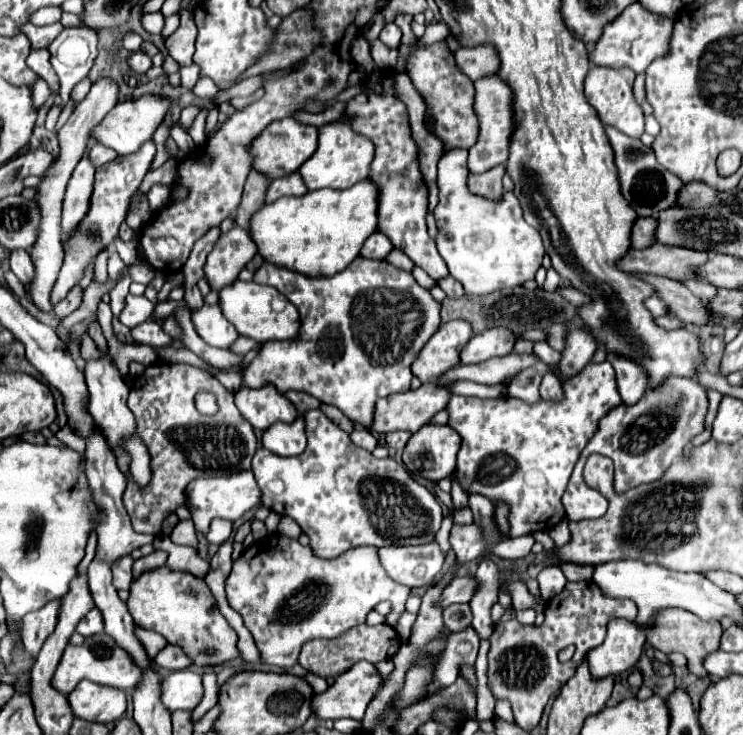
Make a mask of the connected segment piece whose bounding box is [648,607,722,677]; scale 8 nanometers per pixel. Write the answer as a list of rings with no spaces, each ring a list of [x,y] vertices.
[[[666,609],[660,611],[654,617],[654,627],[648,631],[648,643],[654,649],[660,649],[664,653],[672,653],[672,651],[680,651],[686,659],[688,659],[688,671],[694,673],[696,677],[706,677],[706,669],[702,667],[702,659],[706,659],[706,655],[714,653],[720,649],[720,639],[722,639],[722,627],[718,621],[702,621],[698,619],[694,613],[690,611],[682,611],[682,609]]]

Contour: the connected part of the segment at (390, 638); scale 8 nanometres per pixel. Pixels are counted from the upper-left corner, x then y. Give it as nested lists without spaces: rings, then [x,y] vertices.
[[[362,623],[362,625],[346,631],[346,635],[340,635],[338,639],[314,639],[314,641],[306,643],[300,653],[300,665],[310,673],[328,679],[328,677],[336,677],[342,671],[350,669],[360,659],[370,661],[370,663],[388,661],[396,655],[400,645],[402,645],[402,639],[394,627],[390,627],[386,623],[380,623],[376,627]]]

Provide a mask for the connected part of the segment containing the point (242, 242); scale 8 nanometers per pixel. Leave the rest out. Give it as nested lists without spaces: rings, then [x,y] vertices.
[[[234,227],[226,235],[220,235],[220,241],[214,245],[212,253],[204,265],[204,279],[212,291],[222,291],[238,279],[238,273],[244,265],[256,255],[256,245],[250,239],[250,233]]]

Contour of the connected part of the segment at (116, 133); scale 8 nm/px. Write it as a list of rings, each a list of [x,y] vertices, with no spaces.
[[[144,95],[144,97],[132,99],[132,101],[122,101],[122,103],[118,103],[118,107],[114,107],[106,115],[106,119],[102,119],[102,123],[98,123],[98,127],[94,127],[94,131],[90,135],[96,143],[102,143],[102,145],[114,149],[118,155],[130,155],[130,153],[138,151],[138,147],[142,147],[142,143],[152,139],[152,133],[162,123],[162,119],[168,111],[168,105],[170,105],[168,99],[152,97],[152,95]]]

